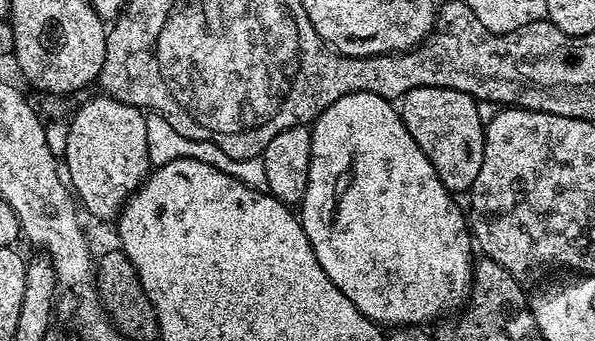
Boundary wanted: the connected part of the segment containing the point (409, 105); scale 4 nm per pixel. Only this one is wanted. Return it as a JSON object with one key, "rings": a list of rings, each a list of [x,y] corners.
{"rings":[[[414,88],[398,100],[398,109],[400,118],[406,124],[406,132],[414,136],[414,144],[418,144],[418,148],[426,152],[426,160],[434,164],[438,172],[438,180],[442,180],[442,184],[446,184],[446,188],[453,192],[471,191],[474,179],[477,178],[482,168],[484,127],[486,125],[485,119],[483,117],[480,119],[481,107],[476,99],[454,88]]]}

